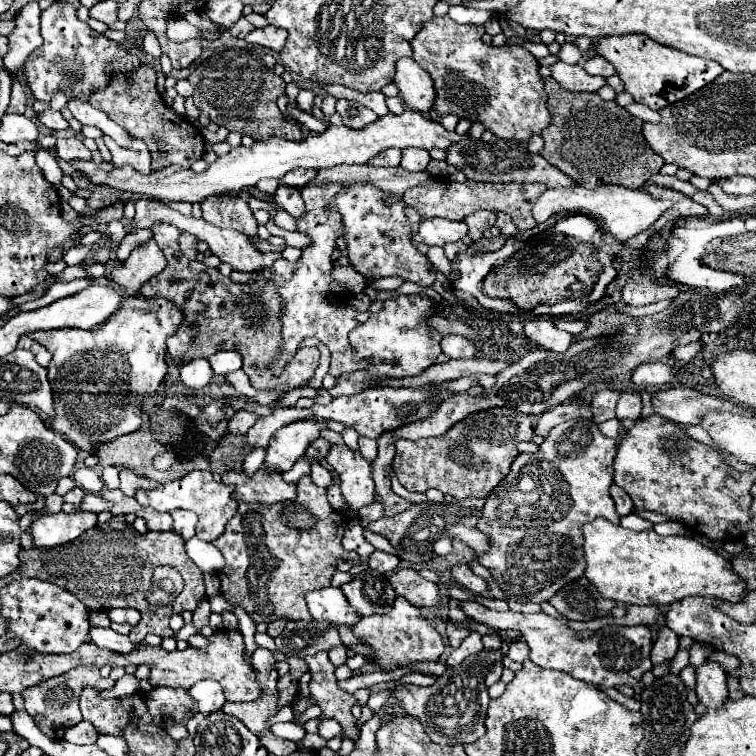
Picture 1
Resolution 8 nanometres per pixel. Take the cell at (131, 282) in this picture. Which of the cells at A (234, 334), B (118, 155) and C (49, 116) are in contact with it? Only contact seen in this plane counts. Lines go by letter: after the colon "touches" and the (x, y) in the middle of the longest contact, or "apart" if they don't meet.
A: touches (162, 270)
B: apart
C: apart

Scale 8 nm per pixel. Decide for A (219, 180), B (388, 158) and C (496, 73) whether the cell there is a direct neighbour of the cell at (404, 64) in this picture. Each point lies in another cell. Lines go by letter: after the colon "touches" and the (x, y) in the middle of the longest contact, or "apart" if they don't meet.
A: touches (413, 110)
B: apart
C: touches (429, 76)

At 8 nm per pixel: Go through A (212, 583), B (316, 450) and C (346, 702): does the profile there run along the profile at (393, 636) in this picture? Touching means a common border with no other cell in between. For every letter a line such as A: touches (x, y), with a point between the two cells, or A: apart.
A: apart
B: apart
C: apart

